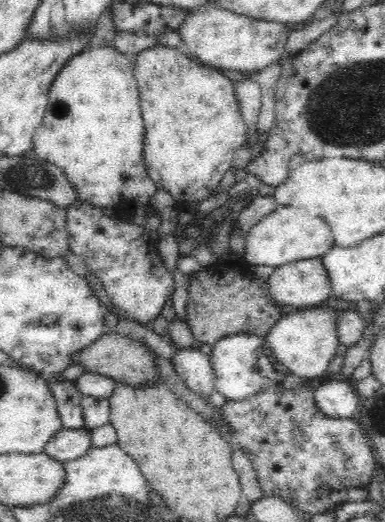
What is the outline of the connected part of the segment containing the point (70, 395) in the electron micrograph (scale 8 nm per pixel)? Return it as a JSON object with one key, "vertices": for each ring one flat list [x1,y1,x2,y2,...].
{"vertices":[[47,381,47,386,49,386,49,392,55,400,62,428,84,428,82,407,80,406,82,395,75,387,74,382]]}

